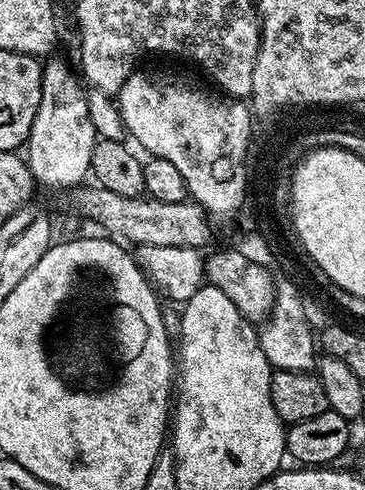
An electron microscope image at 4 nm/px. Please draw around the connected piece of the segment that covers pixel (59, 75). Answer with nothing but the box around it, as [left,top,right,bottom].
[26,61,98,192]

